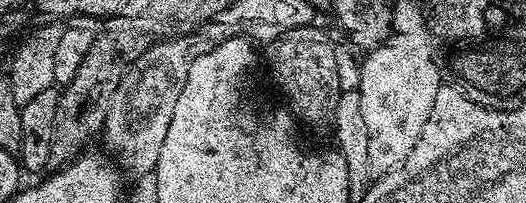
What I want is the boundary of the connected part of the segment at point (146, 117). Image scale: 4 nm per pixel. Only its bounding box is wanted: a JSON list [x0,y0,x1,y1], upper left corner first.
[101,21,228,177]

